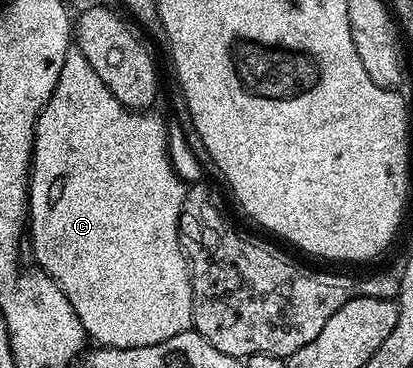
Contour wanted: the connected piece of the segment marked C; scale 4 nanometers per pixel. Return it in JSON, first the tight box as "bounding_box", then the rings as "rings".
{"bounding_box":[29,48,192,349],"rings":[[[78,48],[68,49],[65,64],[61,66],[61,76],[49,103],[39,113],[35,124],[35,150],[31,153],[31,184],[29,186],[29,245],[35,256],[34,264],[48,273],[63,290],[65,299],[73,303],[77,319],[81,319],[88,338],[96,346],[109,349],[129,347],[149,347],[153,343],[165,343],[173,335],[181,335],[192,328],[191,323],[191,272],[187,269],[187,257],[179,243],[179,216],[183,201],[187,197],[188,186],[177,175],[171,162],[171,152],[167,149],[167,125],[151,111],[126,109],[118,99],[101,83],[101,75],[89,67],[89,59],[81,55]]]}

